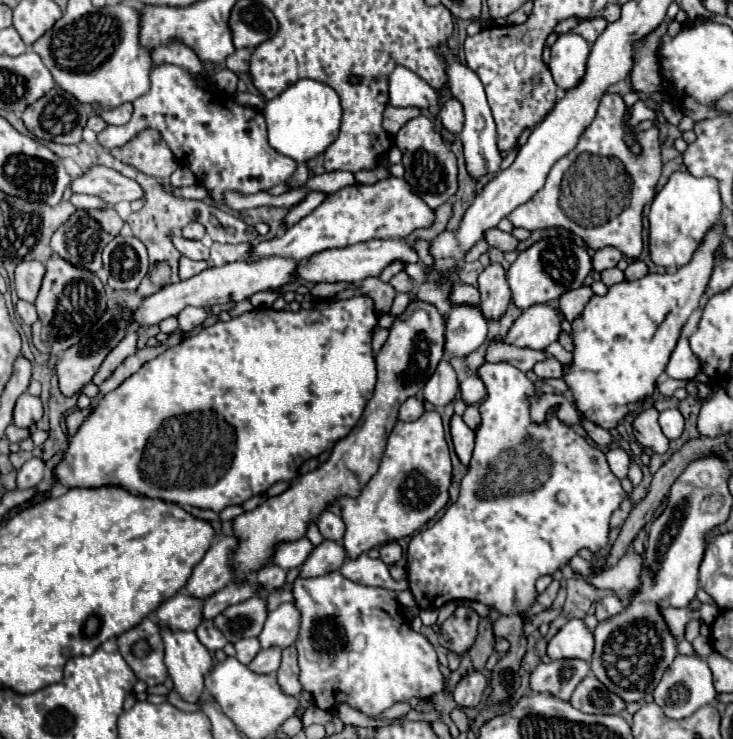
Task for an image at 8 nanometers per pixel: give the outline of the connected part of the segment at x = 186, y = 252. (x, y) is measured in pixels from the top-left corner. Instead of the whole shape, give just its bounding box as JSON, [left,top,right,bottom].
[172,236,210,260]

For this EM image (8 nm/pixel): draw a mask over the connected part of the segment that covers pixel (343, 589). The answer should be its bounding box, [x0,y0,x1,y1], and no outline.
[292,570,444,716]

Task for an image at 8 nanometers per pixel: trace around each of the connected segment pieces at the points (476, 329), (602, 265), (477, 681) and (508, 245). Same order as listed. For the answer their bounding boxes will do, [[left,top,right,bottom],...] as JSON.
[[446,304,486,358],[592,248,622,272],[454,672,486,708],[484,228,518,252]]

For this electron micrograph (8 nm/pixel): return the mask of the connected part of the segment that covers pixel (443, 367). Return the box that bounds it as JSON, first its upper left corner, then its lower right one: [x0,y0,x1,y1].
[424,360,458,408]

